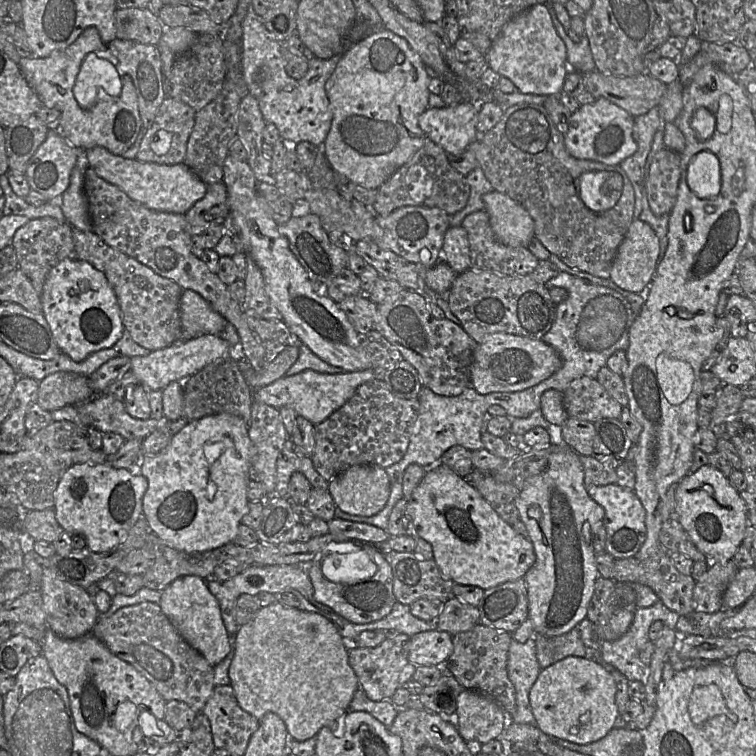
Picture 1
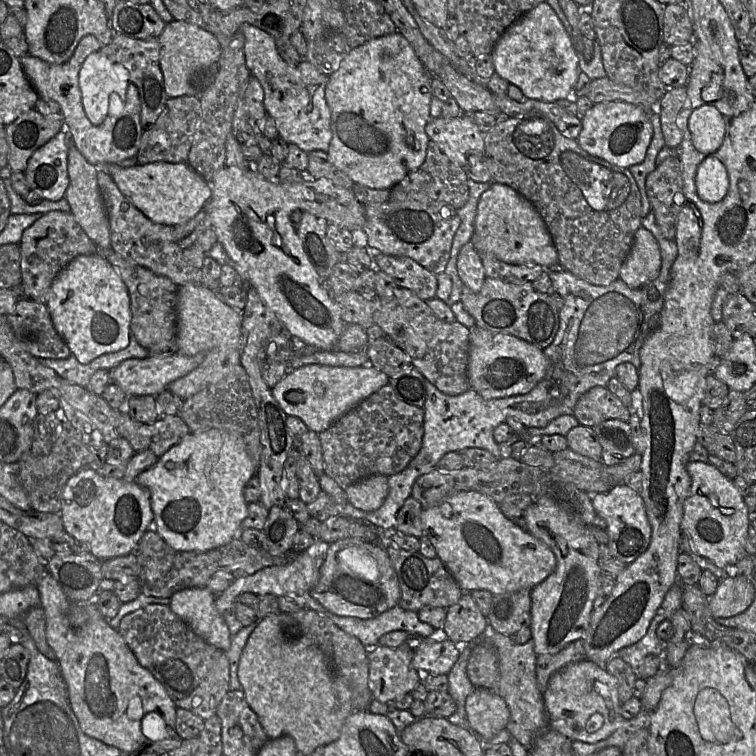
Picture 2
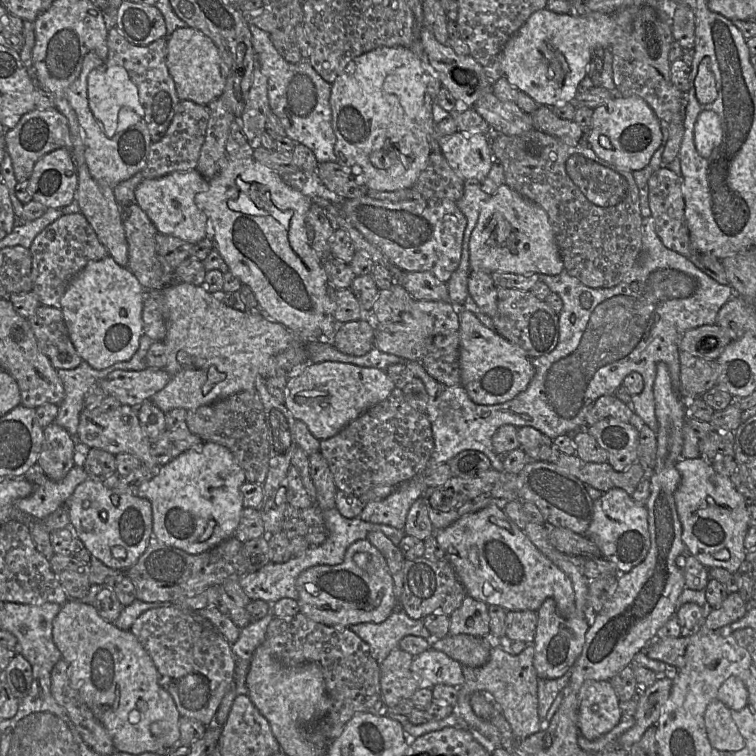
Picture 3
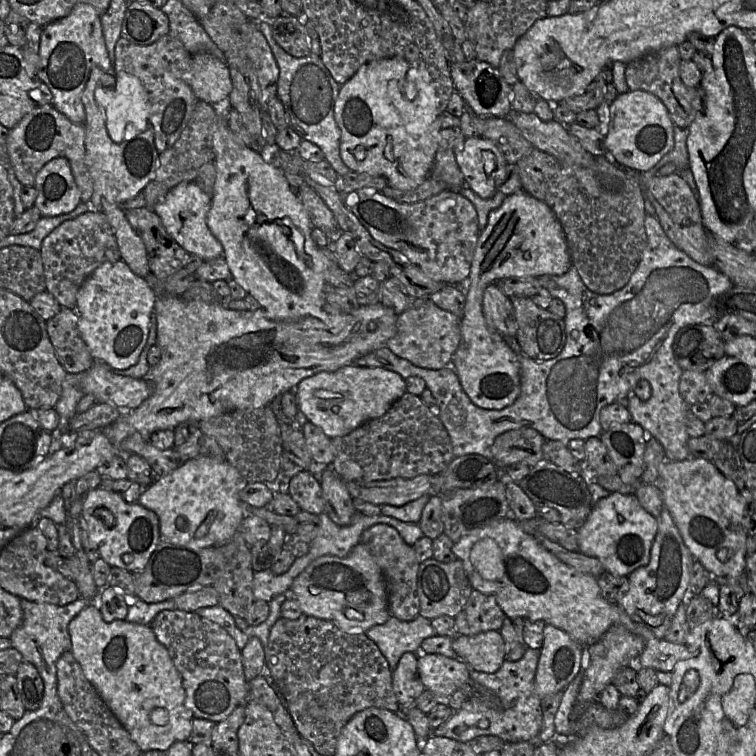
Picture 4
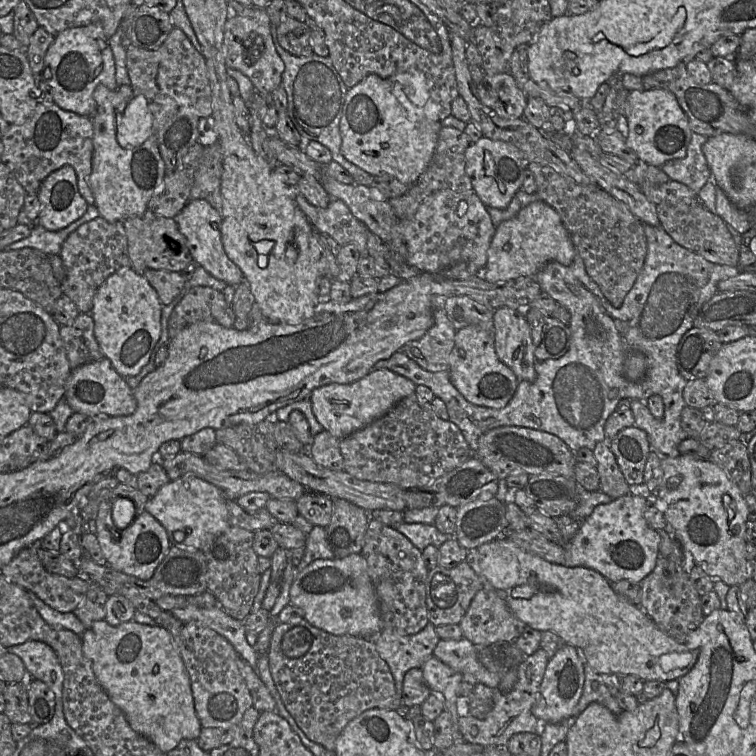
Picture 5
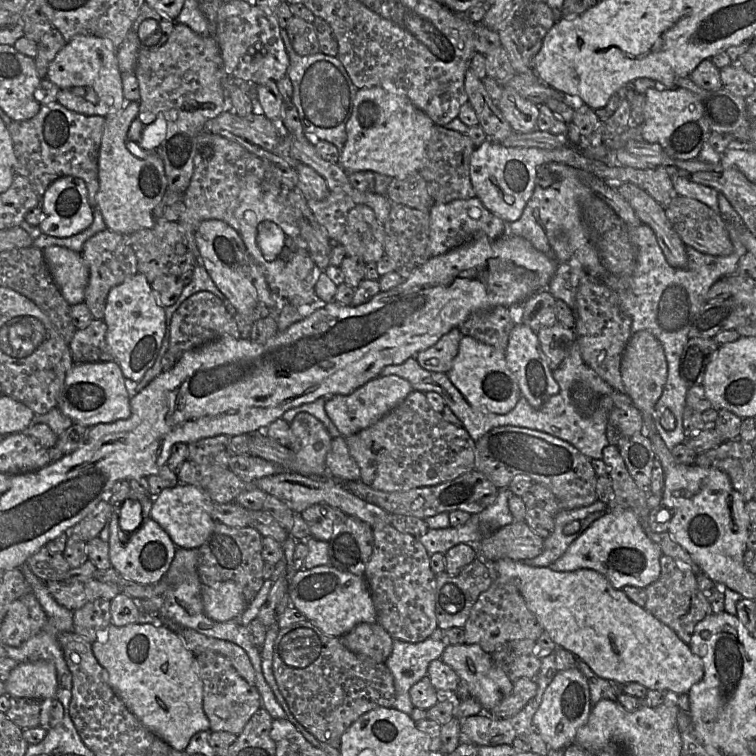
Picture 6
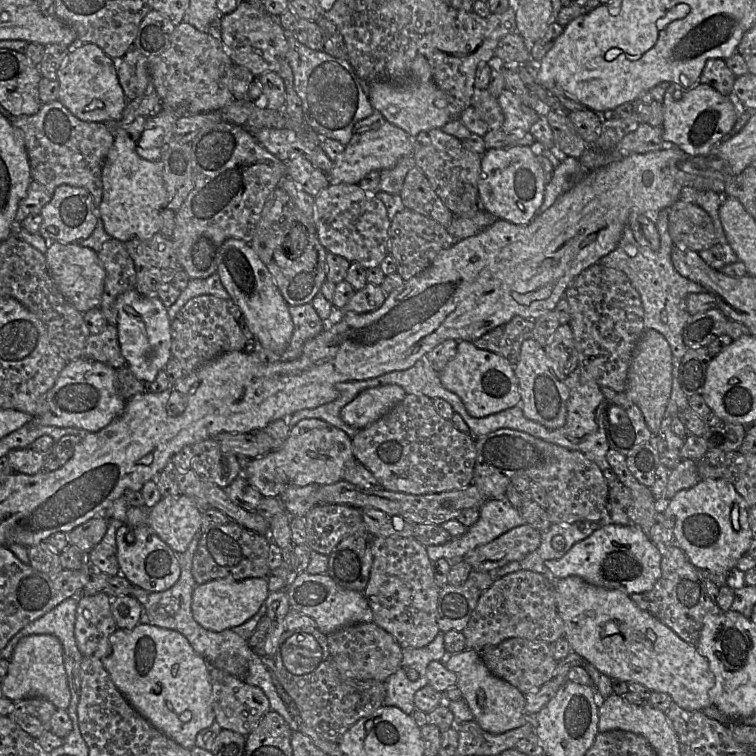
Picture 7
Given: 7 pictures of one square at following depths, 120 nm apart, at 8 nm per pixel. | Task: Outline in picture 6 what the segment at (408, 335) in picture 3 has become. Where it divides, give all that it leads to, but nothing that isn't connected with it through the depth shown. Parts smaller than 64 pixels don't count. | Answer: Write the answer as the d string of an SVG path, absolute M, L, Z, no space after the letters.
M454 327L433 346L419 351L414 358L425 370L447 373L458 353L461 337L458 327Z

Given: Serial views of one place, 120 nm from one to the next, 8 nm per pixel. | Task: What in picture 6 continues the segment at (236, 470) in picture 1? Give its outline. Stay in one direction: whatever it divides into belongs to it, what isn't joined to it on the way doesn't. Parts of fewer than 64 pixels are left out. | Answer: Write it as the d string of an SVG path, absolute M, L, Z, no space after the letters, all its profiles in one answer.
M178 484L162 490L154 498L149 517L161 526L177 548L199 548L215 528L213 506L214 502L205 491L194 485Z

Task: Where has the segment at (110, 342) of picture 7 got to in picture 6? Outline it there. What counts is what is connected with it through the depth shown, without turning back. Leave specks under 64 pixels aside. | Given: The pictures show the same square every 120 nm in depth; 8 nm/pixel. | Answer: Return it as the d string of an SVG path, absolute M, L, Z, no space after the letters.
M95 318L85 329L76 330L68 344L74 364L114 360L106 343L106 331L106 323Z

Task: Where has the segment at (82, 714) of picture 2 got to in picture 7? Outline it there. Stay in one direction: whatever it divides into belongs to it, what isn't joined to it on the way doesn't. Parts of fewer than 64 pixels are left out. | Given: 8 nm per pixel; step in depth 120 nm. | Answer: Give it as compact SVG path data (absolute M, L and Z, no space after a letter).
M138 623L132 630L117 629L110 636L111 654L101 659L113 683L128 703L155 728L186 749L195 746L197 734L215 722L212 708L210 663L195 652L180 632Z

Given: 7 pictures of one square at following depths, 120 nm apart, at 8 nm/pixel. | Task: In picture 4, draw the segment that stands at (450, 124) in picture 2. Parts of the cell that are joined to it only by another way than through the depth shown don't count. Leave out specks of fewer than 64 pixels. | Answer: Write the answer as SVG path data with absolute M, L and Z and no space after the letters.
M484 137L466 138L456 161L466 186L483 199L492 198L507 179L507 165L502 152Z

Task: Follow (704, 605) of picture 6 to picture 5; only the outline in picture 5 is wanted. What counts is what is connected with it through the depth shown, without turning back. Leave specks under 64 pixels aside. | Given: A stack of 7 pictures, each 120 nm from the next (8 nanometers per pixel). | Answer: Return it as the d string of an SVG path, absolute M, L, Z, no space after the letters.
M659 552L655 569L639 583L642 588L640 607L664 633L683 644L689 641L688 634L705 618L701 596L690 579L690 569L694 564L685 559L684 563L669 562Z

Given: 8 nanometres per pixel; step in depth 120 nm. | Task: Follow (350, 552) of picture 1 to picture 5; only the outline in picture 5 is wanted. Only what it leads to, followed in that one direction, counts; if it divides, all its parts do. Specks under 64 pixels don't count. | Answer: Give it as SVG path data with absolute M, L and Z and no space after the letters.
M360 553L310 563L294 578L290 603L303 610L308 623L334 635L369 638L382 631L377 595L366 560Z

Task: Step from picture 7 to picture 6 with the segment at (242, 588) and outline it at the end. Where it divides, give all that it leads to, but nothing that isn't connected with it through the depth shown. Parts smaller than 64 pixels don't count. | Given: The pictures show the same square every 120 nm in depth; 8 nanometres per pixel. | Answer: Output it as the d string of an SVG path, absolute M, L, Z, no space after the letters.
M233 581L215 586L202 585L201 596L205 614L217 622L239 620L250 603L246 601L241 587Z

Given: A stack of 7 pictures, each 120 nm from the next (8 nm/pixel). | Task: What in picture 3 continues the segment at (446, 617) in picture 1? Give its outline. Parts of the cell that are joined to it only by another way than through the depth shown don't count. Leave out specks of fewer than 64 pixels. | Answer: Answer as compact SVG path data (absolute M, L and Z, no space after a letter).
M467 594L461 606L450 615L449 634L485 637L490 633L489 623L488 605Z

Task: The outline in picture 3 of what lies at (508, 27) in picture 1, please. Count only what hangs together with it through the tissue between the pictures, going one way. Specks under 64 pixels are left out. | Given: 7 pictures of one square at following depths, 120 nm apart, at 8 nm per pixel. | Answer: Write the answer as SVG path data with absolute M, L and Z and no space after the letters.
M541 9L533 13L502 50L502 69L509 84L529 95L538 105L555 107L574 103L580 81L596 47L608 48L632 28L634 11L593 12L578 16Z

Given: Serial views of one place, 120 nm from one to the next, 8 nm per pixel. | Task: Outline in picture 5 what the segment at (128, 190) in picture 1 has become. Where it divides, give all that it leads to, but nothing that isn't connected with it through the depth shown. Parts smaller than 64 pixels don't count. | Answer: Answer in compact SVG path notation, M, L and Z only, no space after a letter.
M190 199L174 219L198 266L203 267L213 277L227 285L236 287L244 282L242 271L229 259L224 250L221 237L222 216L214 207L206 200Z

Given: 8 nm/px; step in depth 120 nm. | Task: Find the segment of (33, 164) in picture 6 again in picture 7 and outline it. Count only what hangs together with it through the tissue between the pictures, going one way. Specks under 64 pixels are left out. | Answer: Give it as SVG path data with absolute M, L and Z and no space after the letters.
M59 100L42 103L40 109L34 115L15 116L10 114L10 116L9 122L22 133L24 138L32 179L40 183L50 195L53 194L58 186L63 184L85 188L93 198L94 208L97 207L99 209L103 198L103 165L114 142L114 134L108 125L103 122L80 120Z

